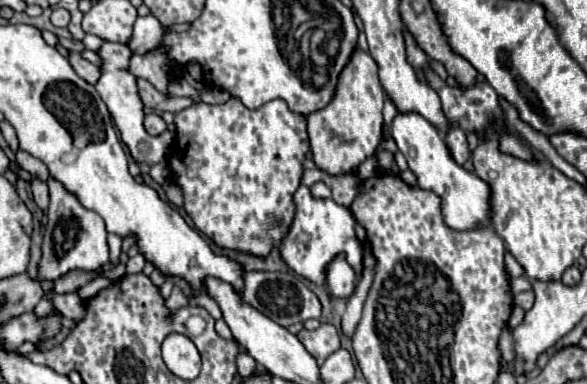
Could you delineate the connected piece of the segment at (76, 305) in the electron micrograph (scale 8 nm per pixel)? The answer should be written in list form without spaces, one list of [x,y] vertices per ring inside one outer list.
[[[41,282],[43,290],[45,290],[45,296],[49,296],[53,300],[53,306],[69,320],[73,322],[81,322],[83,320],[83,314],[85,314],[85,304],[83,300],[77,296],[77,294],[53,294],[51,288],[53,284],[51,282]]]

